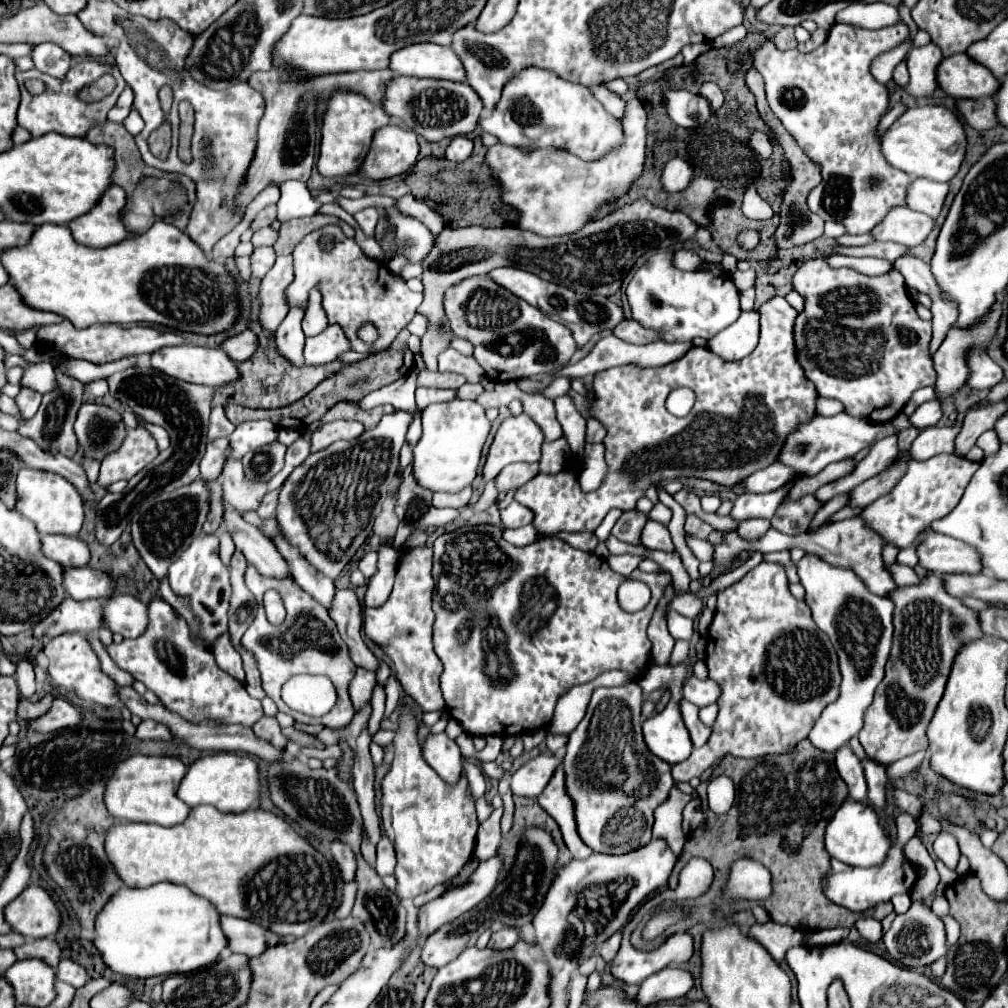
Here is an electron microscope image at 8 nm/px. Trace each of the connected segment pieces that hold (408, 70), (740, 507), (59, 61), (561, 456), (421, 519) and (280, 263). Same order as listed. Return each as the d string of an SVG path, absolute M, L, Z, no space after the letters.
M415 43L391 55L389 69L409 77L435 77L465 81L465 69L451 47L435 43Z
M795 481L775 489L775 491L769 491L769 493L743 493L735 499L735 505L733 505L733 511L731 511L731 517L735 521L743 521L743 519L751 519L751 517L767 517L771 519L775 509L783 503L783 499L787 497L789 489L795 485Z
M41 43L33 49L31 59L35 63L35 69L39 69L51 77L63 77L69 71L71 55L55 43Z
M565 437L551 441L551 443L543 443L543 455L541 455L541 471L543 473L555 473L563 469L563 463L567 463L567 455L571 455L569 445L565 441Z
M411 465L403 471L403 481L395 501L395 513L399 517L399 529L391 541L395 549L403 547L407 537L419 527L443 527L459 517L455 509L437 509L431 503L431 491L419 487L411 475Z
M291 255L277 257L271 271L261 279L259 293L257 293L257 297L259 297L257 321L263 329L273 331L275 327L279 327L281 319L285 319L287 305L285 305L285 299L283 299L283 291L291 283L291 279L293 279Z

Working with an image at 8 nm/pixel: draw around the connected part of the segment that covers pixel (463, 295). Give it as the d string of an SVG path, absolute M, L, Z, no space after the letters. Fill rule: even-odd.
M487 275L467 277L451 285L445 291L443 301L445 301L445 313L453 333L457 337L467 339L475 347L473 357L493 381L517 381L517 379L535 377L535 375L541 377L545 373L551 373L557 367L567 365L569 359L573 357L575 339L565 325L549 319L537 307L531 307L523 299L515 297L511 291L501 287ZM513 331L527 333L527 343L523 343L523 349L519 353L501 357L491 347L503 343L505 335Z

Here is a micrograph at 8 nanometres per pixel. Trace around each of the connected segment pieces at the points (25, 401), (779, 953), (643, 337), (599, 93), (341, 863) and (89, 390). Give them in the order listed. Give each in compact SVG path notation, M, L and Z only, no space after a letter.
M21 387L19 395L15 397L15 403L19 405L21 409L21 417L23 419L31 419L35 415L35 411L39 409L39 403L41 403L41 393L33 391L33 389L27 389L27 387Z
M763 923L763 925L753 925L747 935L751 939L755 939L759 945L763 945L767 949L767 953L775 959L775 961L783 961L785 959L785 951L793 945L803 945L801 937L803 933L793 929L793 927L783 927L779 923Z
M623 319L615 329L613 335L617 335L619 339L627 341L627 343L635 343L635 345L647 345L647 343L655 343L659 341L659 331L647 329L641 323L637 323L635 319Z
M593 85L589 87L589 91L593 93L593 97L597 97L597 101L603 103L603 107L613 115L613 117L623 117L623 107L625 107L625 101L611 93L605 85Z
M331 843L331 857L335 867L339 869L341 881L349 883L355 877L355 855L351 855L351 847L343 847L343 843Z
M97 379L97 381L91 381L87 387L85 387L85 395L89 397L103 397L109 393L109 385L107 385L107 379Z

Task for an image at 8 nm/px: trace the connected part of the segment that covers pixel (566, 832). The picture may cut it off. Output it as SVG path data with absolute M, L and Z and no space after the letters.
M562 766L558 767L547 787L537 797L537 803L557 821L561 827L565 845L569 847L575 859L587 859L593 851L579 839L577 823L575 823L575 803L566 792L565 772Z

